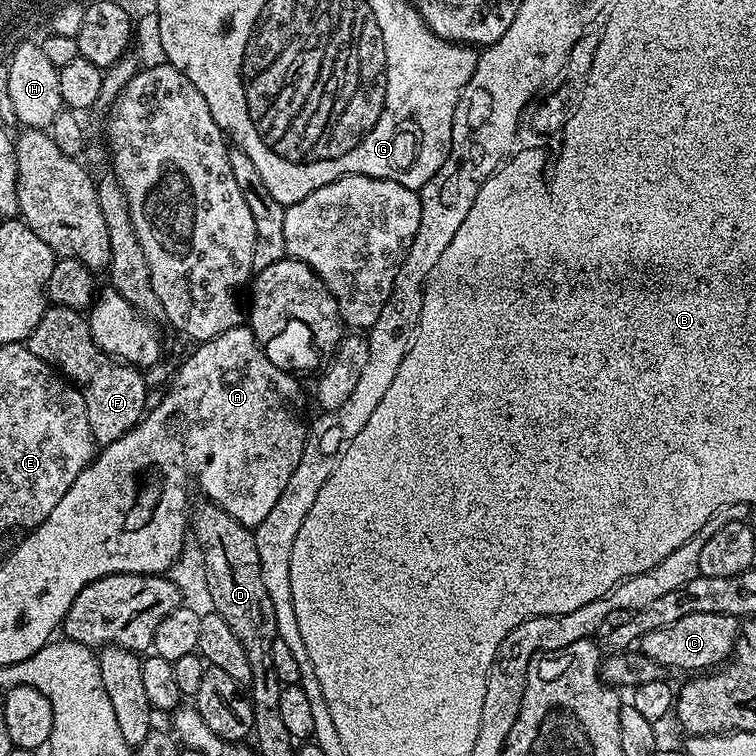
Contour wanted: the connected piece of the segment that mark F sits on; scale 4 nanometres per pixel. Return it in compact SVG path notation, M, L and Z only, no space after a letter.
M61 304L45 308L38 326L34 326L27 338L26 347L30 354L42 358L80 389L97 445L114 443L144 419L149 407L145 373L135 364L125 364L99 348L83 311Z

